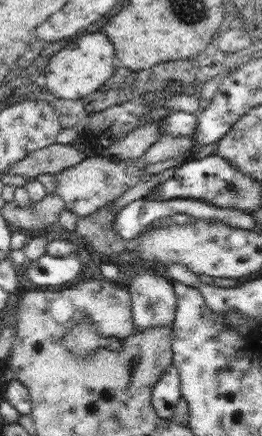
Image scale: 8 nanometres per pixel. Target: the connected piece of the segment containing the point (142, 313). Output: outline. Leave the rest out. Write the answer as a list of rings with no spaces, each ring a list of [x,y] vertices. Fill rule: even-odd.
[[[145,270],[145,274],[137,276],[129,284],[128,292],[131,294],[131,310],[135,326],[139,326],[141,330],[147,330],[155,326],[172,324],[176,313],[176,294],[173,283],[155,274],[154,270]]]

